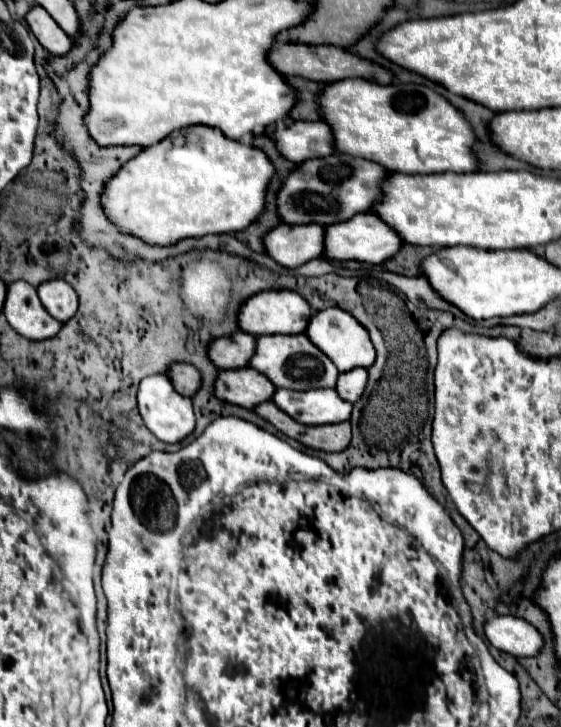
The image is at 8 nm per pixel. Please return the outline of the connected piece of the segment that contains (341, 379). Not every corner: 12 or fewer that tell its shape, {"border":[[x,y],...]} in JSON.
{"border":[[354,368],[340,374],[338,396],[356,402],[366,388],[368,372]]}

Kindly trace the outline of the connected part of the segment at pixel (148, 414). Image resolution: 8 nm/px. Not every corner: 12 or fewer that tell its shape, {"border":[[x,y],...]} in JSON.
{"border":[[164,374],[138,388],[146,428],[174,444],[194,432],[192,402]]}

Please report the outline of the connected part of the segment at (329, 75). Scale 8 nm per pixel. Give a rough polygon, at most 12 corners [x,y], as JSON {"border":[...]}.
{"border":[[280,44],[268,64],[314,82],[362,78],[392,74],[344,48]]}

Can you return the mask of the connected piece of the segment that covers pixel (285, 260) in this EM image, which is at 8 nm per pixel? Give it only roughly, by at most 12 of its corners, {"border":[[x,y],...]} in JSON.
{"border":[[324,226],[272,228],[262,244],[284,268],[324,252]]}

